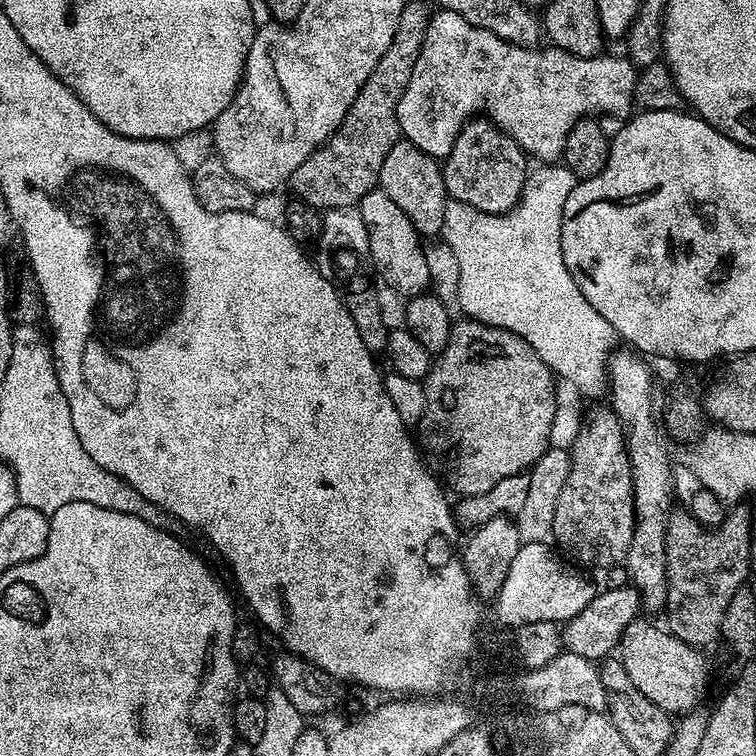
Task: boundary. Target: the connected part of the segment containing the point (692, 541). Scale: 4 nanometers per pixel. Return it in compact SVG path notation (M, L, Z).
M736 506L725 515L717 528L705 528L699 524L691 511L673 511L668 518L668 529L664 534L666 546L666 566L668 567L668 621L666 627L673 636L693 646L717 643L720 640L722 618L726 615L726 606L730 598L740 588L745 587L748 567L752 564L752 512L745 506Z

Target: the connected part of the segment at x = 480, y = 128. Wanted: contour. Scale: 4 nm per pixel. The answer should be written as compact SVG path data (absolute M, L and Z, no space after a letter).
M473 118L458 134L450 154L443 157L442 171L444 189L451 199L498 216L509 212L520 201L530 171L530 160L518 142L514 142L514 138L506 135L497 124L487 118Z

